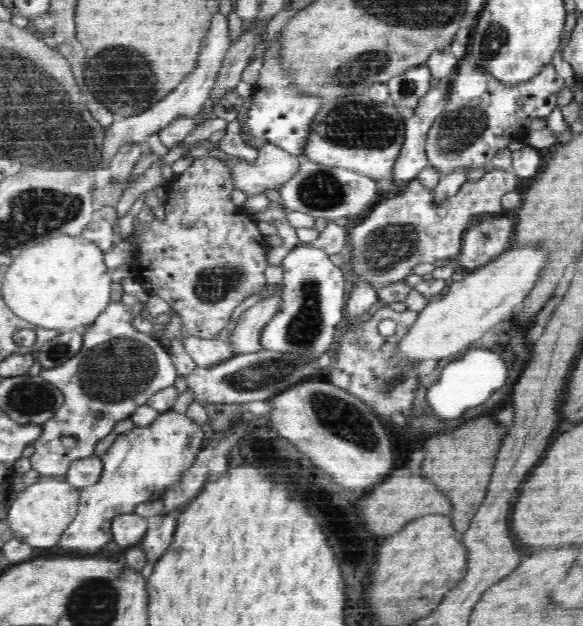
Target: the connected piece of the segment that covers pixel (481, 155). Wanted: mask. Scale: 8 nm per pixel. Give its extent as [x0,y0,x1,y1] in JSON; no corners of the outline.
[425,54,565,176]

